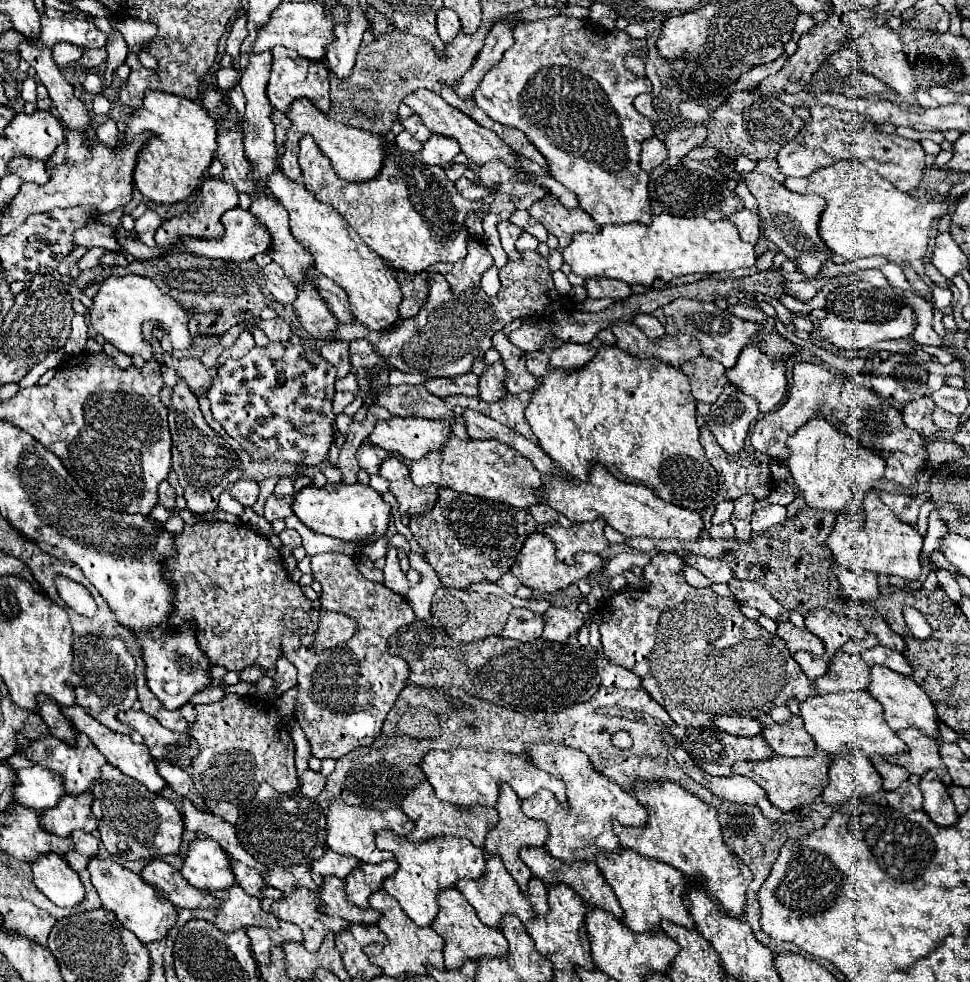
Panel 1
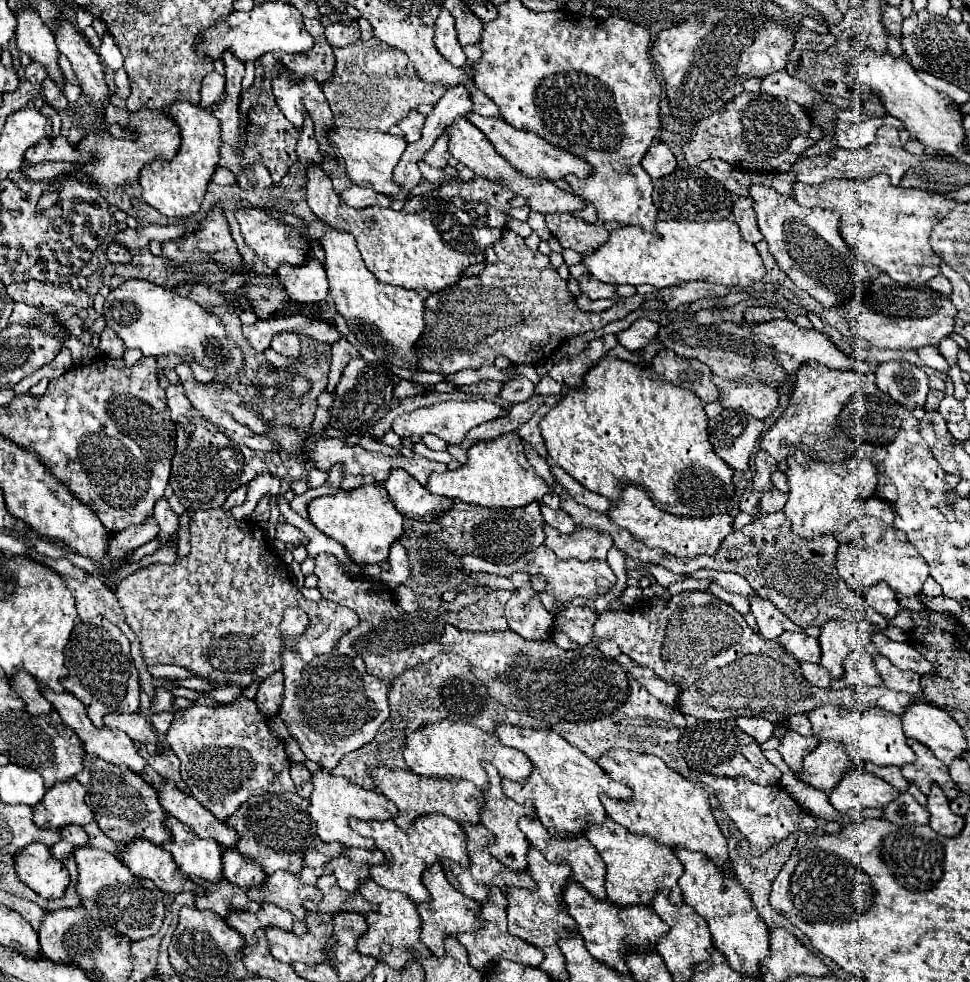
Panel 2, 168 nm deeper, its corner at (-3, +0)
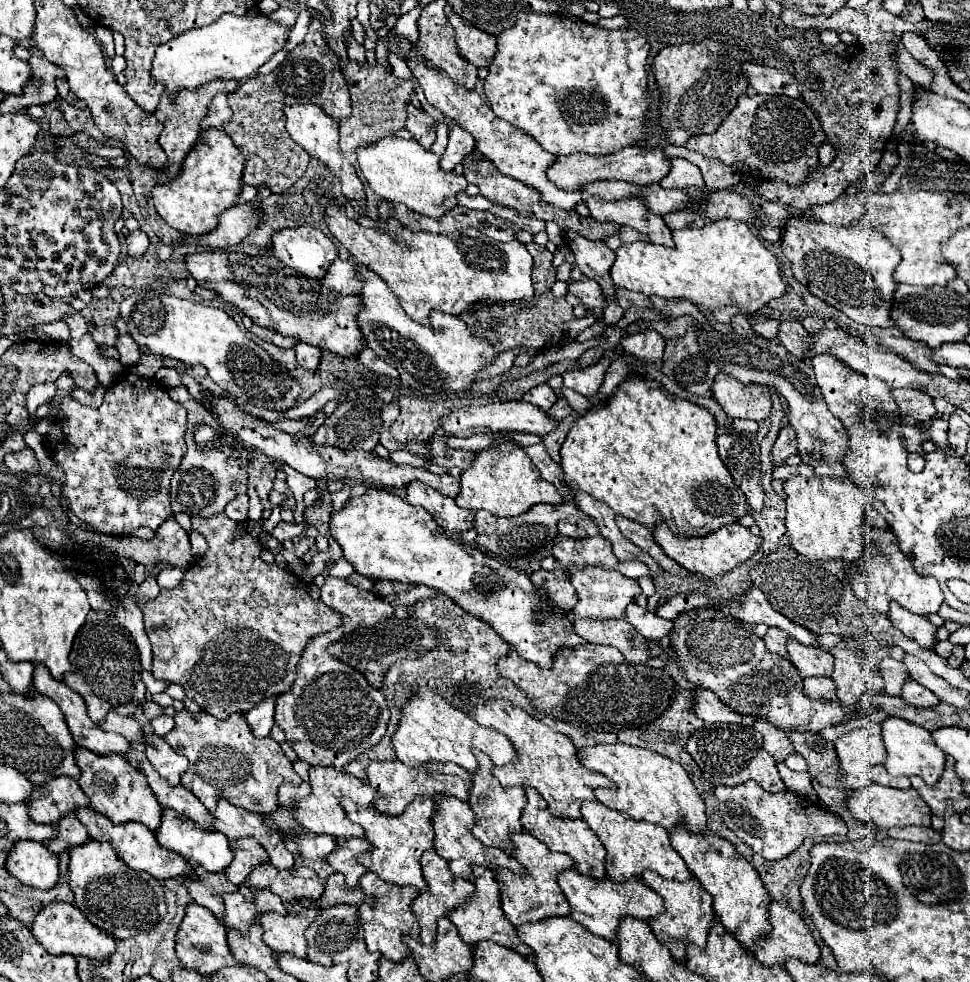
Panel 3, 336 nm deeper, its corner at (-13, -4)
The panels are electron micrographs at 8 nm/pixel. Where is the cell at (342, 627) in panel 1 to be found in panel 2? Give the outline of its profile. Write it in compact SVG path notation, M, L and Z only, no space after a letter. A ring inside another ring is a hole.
M188 508L188 514L190 514L190 536L192 536L192 550L186 558L174 562L172 566L166 566L166 564L150 564L146 568L140 568L138 572L134 572L132 576L128 576L126 580L122 580L118 586L116 586L116 598L118 598L118 604L122 606L124 614L126 614L126 622L128 626L132 628L132 632L138 636L140 640L140 648L142 648L142 656L144 656L144 662L148 666L156 666L156 664L174 664L174 666L182 666L186 670L192 670L196 676L204 678L206 682L210 682L214 688L224 688L224 686L240 686L240 688L248 688L250 684L254 682L262 682L266 680L268 676L276 674L282 670L282 650L284 646L292 646L296 648L296 652L300 652L304 656L304 660L312 660L314 656L318 654L326 654L330 652L330 648L334 648L334 644L354 626L358 626L358 616L356 612L352 612L350 608L342 606L342 604L334 604L334 602L328 602L328 600L320 600L320 602L310 602L302 596L302 592L294 586L292 582L292 576L284 564L284 560L280 556L276 556L266 538L264 538L264 532L260 530L260 526L252 520L236 520L230 512L222 510L222 508L216 508L216 510L198 510L194 512L192 508ZM290 606L296 606L296 608L302 608L308 618L310 618L310 624L306 628L306 632L302 636L296 636L296 638L282 638L278 626L282 622L282 616L284 616L284 610L290 608Z

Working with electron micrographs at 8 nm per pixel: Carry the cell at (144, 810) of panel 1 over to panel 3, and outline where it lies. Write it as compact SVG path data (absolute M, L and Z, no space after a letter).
M76 748L76 764L82 770L78 784L84 790L84 794L90 798L92 808L96 812L108 816L114 824L140 822L140 824L148 826L152 832L156 832L156 828L160 828L162 806L154 798L152 788L148 788L144 774L138 768L132 768L124 756L118 756L118 754L98 756L86 748Z

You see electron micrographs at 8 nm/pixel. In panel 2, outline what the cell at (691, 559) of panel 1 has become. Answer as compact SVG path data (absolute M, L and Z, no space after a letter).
M698 570L692 574L692 578L698 578L698 580L710 580L710 582L716 582L718 586L722 586L726 592L730 594L740 594L744 598L752 598L756 596L754 590L750 588L750 584L738 576L738 574L732 574L732 572L714 572L714 570Z

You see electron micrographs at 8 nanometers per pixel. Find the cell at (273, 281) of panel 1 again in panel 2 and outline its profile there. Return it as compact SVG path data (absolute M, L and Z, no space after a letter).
M310 260L310 264L302 268L282 264L276 272L288 296L298 304L316 304L328 298L328 278L322 262Z

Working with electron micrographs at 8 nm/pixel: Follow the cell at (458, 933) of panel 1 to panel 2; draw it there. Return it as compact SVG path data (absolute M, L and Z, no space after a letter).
M432 864L430 868L424 870L422 874L422 884L426 886L428 894L430 894L430 900L428 902L422 902L418 904L418 914L420 914L420 920L422 920L422 926L420 926L420 940L430 948L430 952L438 958L444 956L444 936L446 934L452 934L456 936L458 932L474 932L478 930L478 920L476 920L476 914L478 914L478 908L480 904L476 900L470 900L468 896L464 896L462 892L454 890L450 886L450 882L446 880L444 872L442 872L442 866L440 864Z

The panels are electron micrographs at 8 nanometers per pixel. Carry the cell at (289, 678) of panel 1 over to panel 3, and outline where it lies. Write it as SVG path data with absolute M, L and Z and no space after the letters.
M276 698L262 700L262 704L256 704L246 714L246 720L254 732L254 736L268 736L274 726L274 710L276 710Z

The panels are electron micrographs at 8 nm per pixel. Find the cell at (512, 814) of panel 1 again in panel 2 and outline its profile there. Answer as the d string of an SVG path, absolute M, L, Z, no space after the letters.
M484 764L486 772L488 772L488 788L482 790L484 794L484 806L480 808L480 822L494 834L494 842L488 846L490 854L500 860L504 866L508 866L514 872L526 870L526 852L528 852L528 840L526 836L520 832L518 828L518 820L522 816L534 816L534 806L530 804L516 804L512 798L508 798L502 792L502 778L498 774L498 770L492 764Z

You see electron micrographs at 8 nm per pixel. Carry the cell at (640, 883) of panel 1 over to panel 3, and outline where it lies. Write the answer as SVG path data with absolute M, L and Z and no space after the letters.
M584 802L582 808L580 808L580 812L582 812L582 820L594 830L594 834L602 840L604 848L608 850L608 854L606 854L606 874L614 882L626 882L626 880L632 880L632 878L642 878L644 870L652 870L652 872L660 874L662 878L670 878L670 880L676 880L676 882L688 882L692 878L692 874L690 874L688 866L684 864L684 860L672 848L670 834L664 828L660 828L656 824L650 824L650 822L630 820L628 816L624 816L624 814L620 814L616 810L610 810L604 804L600 804L600 802Z

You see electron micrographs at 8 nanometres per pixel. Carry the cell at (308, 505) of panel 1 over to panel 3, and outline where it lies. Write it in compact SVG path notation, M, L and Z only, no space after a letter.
M372 488L348 500L342 510L332 512L330 534L358 574L374 580L388 578L442 590L470 614L488 620L502 640L542 668L552 666L552 656L558 648L584 644L566 616L552 616L548 612L542 612L542 616L534 614L536 610L548 608L548 604L544 604L524 572L504 566L476 548L470 550L446 538L444 530L424 508L408 504L394 492Z

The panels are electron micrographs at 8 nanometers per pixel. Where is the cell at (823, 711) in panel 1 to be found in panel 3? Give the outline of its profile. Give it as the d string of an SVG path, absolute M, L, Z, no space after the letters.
M886 718L882 722L882 738L886 748L884 768L892 776L920 776L926 784L936 784L944 770L944 752L932 742L930 732L922 726L916 726L904 718Z

